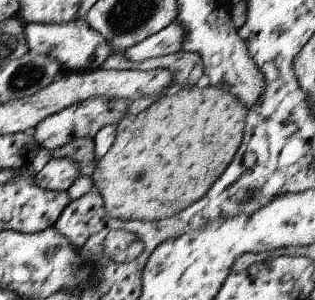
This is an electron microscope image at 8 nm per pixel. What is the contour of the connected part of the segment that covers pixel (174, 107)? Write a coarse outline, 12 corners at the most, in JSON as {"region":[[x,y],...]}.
{"region":[[183,86],[118,121],[90,175],[106,214],[195,203],[247,108]]}

